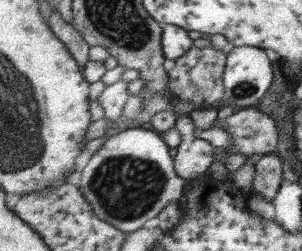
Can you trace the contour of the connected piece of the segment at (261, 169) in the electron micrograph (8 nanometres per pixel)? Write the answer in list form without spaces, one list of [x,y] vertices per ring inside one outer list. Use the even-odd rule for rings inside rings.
[[[269,153],[255,163],[252,194],[259,193],[263,198],[270,200],[281,189],[281,182],[283,182],[283,160],[277,153]]]

